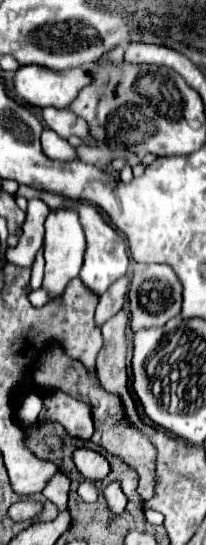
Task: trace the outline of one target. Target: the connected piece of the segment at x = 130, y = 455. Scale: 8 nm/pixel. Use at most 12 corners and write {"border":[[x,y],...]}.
{"border":[[44,350],[32,382],[92,410],[92,442],[130,464],[144,500],[156,488],[156,448],[96,370]]}

